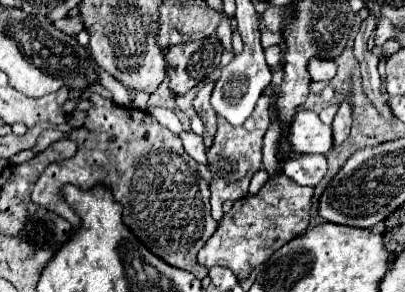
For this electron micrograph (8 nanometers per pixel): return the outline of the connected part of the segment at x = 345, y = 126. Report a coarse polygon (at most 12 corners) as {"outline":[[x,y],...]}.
{"outline":[[344,100],[332,122],[334,146],[342,144],[352,126],[352,106]]}

